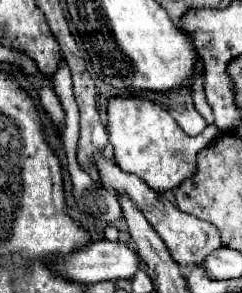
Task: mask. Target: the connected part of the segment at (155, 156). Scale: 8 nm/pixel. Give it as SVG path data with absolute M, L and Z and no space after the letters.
M110 98L108 104L108 134L114 146L116 166L124 172L136 174L146 180L156 192L178 188L196 172L196 156L216 136L216 128L208 126L200 136L190 138L168 110L146 98Z

